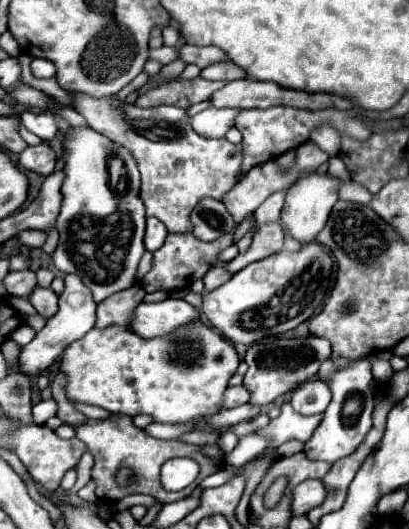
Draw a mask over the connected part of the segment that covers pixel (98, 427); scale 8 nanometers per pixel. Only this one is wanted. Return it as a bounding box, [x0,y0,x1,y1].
[76,414,222,504]

